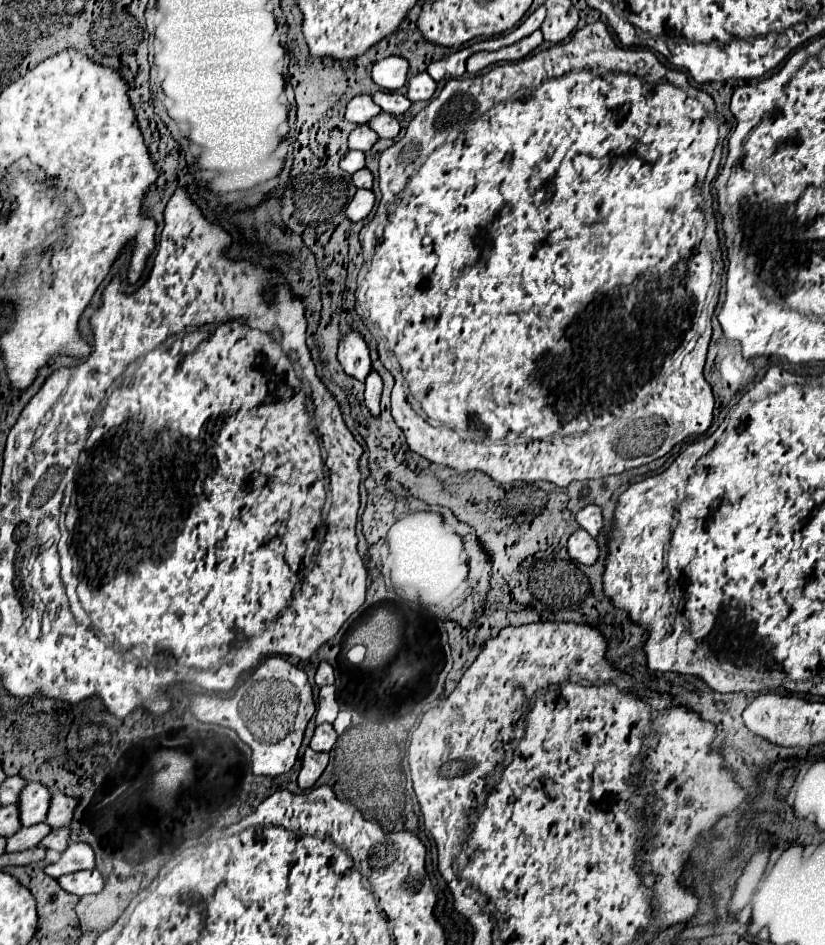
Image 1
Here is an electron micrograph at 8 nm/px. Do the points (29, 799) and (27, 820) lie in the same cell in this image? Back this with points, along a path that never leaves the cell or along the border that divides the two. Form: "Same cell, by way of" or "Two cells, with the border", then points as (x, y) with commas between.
Same cell, by way of (27, 810)

